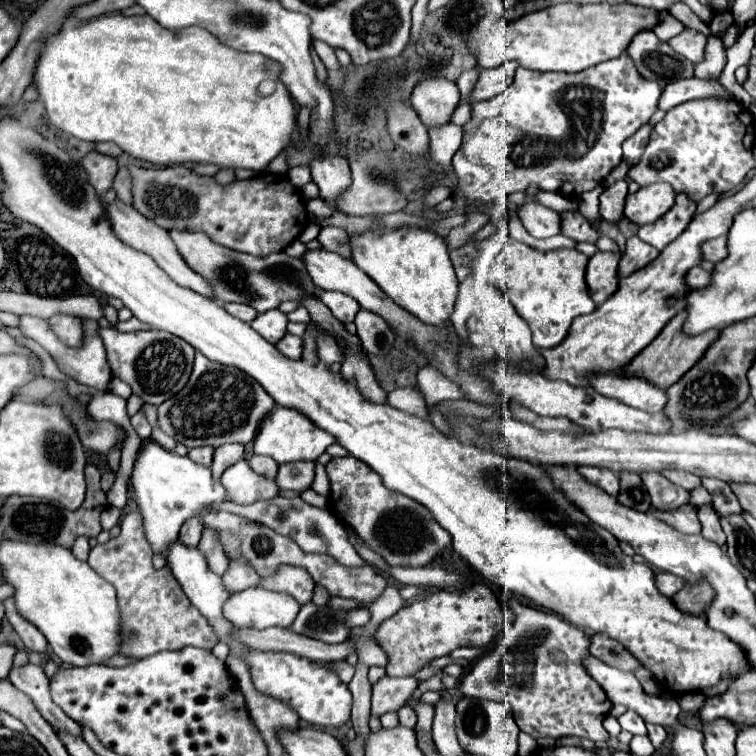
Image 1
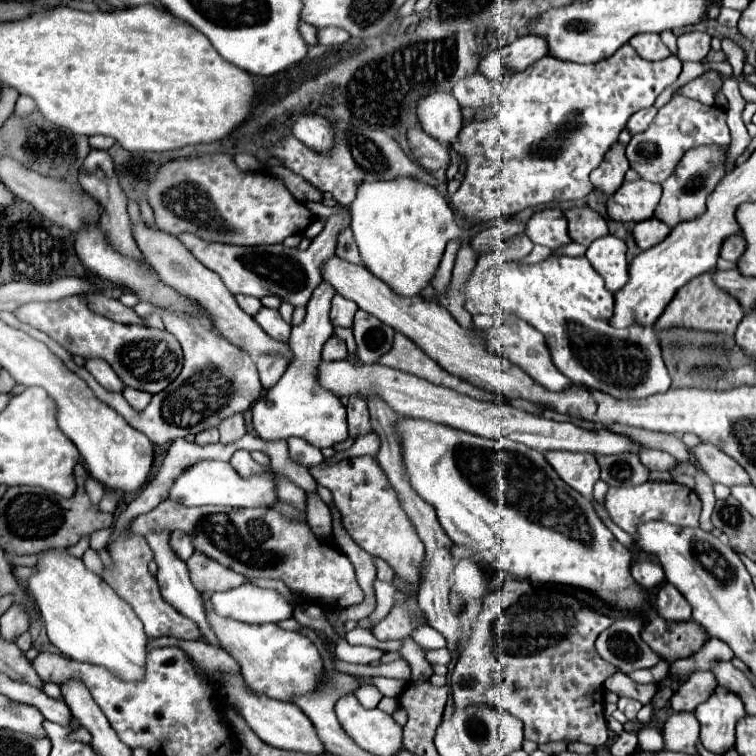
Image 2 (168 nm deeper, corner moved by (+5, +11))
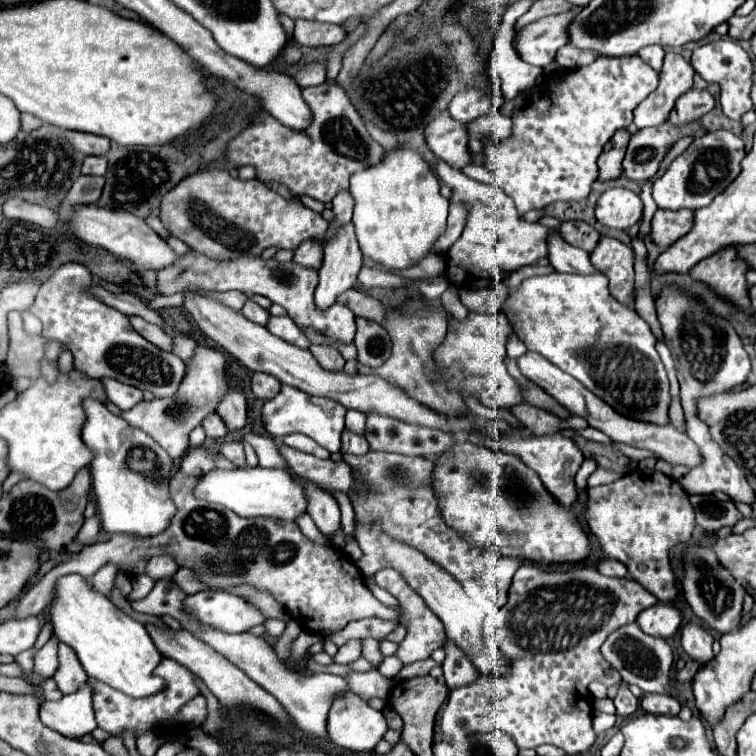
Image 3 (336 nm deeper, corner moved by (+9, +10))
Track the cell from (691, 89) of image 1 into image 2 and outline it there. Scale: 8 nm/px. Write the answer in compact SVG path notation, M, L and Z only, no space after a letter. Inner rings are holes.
M710 69L710 71L702 73L700 77L688 81L680 89L676 89L676 93L684 95L684 97L692 97L704 105L714 105L720 89L722 89L722 77L720 77L720 73Z

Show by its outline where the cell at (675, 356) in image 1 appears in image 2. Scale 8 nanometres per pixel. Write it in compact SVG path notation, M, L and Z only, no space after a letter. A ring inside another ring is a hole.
M702 273L702 275L694 277L690 283L686 283L674 295L674 299L668 303L668 307L660 315L660 319L654 323L654 331L660 333L660 331L670 329L670 327L684 327L684 329L712 331L712 333L720 333L720 335L734 335L742 317L744 317L744 311L742 311L740 303L732 295L720 291L712 283L710 273Z

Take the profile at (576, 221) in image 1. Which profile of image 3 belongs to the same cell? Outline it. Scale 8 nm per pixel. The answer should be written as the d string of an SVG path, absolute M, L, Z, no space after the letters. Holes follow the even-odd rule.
M572 220L564 222L560 226L560 236L568 244L578 246L578 248L582 248L586 252L592 252L596 248L598 240L600 240L600 234L592 226L588 226L586 222L580 222L580 220L576 220L576 222L572 222Z

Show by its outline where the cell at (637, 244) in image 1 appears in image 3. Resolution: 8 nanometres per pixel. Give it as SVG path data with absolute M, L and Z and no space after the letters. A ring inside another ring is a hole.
M656 210L652 218L652 240L668 248L674 240L686 236L694 222L694 210Z

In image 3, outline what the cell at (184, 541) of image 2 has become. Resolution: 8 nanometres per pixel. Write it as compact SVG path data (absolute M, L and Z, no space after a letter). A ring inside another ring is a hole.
M154 556L146 564L144 574L150 576L152 580L162 580L162 578L174 576L176 570L178 570L178 564L174 562L174 558L170 558L170 556Z

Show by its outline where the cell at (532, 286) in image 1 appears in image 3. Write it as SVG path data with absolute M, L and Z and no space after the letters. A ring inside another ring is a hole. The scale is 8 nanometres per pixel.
M552 272L548 276L534 276L522 282L516 292L508 294L504 302L504 312L510 318L518 338L526 344L528 352L536 352L560 370L572 374L580 380L590 392L600 396L616 412L626 418L660 424L670 424L670 384L662 360L656 352L656 336L652 334L648 322L644 322L634 310L622 306L608 290L608 278L602 274L578 276L578 274L560 274Z

